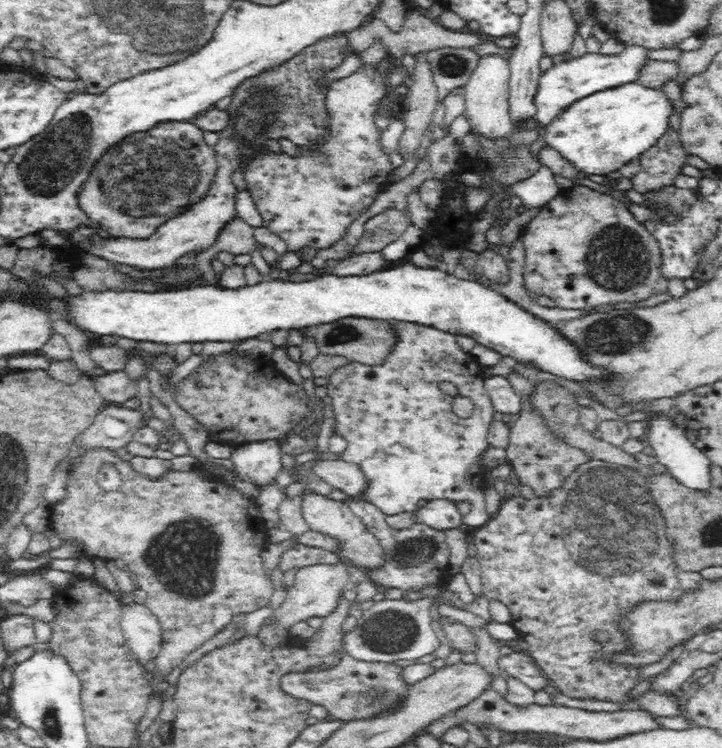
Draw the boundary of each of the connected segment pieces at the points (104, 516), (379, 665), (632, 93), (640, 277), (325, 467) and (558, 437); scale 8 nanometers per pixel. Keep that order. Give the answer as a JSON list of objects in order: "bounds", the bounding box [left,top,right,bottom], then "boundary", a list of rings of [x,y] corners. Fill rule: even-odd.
[{"bounds":[51,448,275,676],"boundary":[[[97,448],[80,455],[67,476],[68,496],[54,503],[52,515],[55,518],[51,528],[62,542],[78,540],[85,548],[86,557],[102,560],[124,558],[128,564],[132,564],[127,570],[140,588],[148,593],[144,605],[160,619],[162,625],[162,651],[153,660],[158,674],[166,676],[171,673],[206,640],[218,634],[224,626],[232,624],[238,614],[245,615],[270,605],[275,584],[273,577],[270,578],[270,574],[264,571],[264,558],[260,556],[268,545],[267,529],[256,502],[238,504],[238,500],[246,496],[232,484],[222,483],[224,498],[218,502],[208,498],[208,480],[214,478],[210,472],[200,468],[192,471],[170,470],[157,481],[145,480],[131,469],[129,461],[122,460],[115,451]],[[104,464],[113,466],[119,472],[121,485],[116,490],[102,490],[102,485],[98,484]],[[151,542],[152,556],[143,556]]]},{"bounds":[280,651,412,722],"boundary":[[[343,651],[340,662],[319,671],[290,672],[281,676],[280,686],[290,696],[302,699],[328,711],[329,720],[352,722],[366,718],[394,716],[402,710],[404,702],[412,694],[412,685],[404,679],[404,668],[388,662],[364,662]]]},{"bounds":[544,82,674,179],"boundary":[[[632,82],[625,86],[590,94],[546,124],[544,142],[556,150],[566,162],[588,177],[601,179],[620,171],[626,164],[640,158],[666,132],[674,108],[666,94],[658,88],[642,87]]]},{"bounds":[520,186,662,310],"boundary":[[[586,186],[560,190],[557,196],[545,204],[524,226],[520,236],[525,248],[523,273],[526,287],[537,294],[549,296],[558,307],[580,310],[603,304],[634,303],[646,300],[654,294],[654,286],[662,266],[660,243],[654,234],[646,229],[644,222],[636,220],[636,216],[628,210],[626,204],[612,197],[608,191],[591,190]]]},{"bounds":[315,460,366,495],"boundary":[[[317,460],[315,464],[316,476],[327,479],[330,486],[342,490],[344,494],[358,495],[366,486],[363,474],[359,472],[357,464],[339,460]]]},{"bounds":[505,372,592,499],"boundary":[[[511,372],[507,376],[514,390],[521,396],[521,409],[519,418],[516,418],[514,426],[509,428],[509,443],[505,453],[512,470],[512,477],[521,486],[529,486],[536,497],[553,499],[556,492],[564,486],[564,480],[568,480],[572,472],[576,473],[578,466],[592,460],[592,455],[576,447],[563,438],[563,432],[550,429],[549,422],[542,412],[532,403],[534,388],[521,376]]]}]

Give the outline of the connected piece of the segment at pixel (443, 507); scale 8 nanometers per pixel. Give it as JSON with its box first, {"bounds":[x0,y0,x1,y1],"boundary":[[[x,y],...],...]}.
{"bounds":[416,499,463,532],"boundary":[[[450,499],[434,500],[419,507],[419,510],[416,511],[416,522],[445,532],[462,526],[463,516],[454,501],[450,501]]]}

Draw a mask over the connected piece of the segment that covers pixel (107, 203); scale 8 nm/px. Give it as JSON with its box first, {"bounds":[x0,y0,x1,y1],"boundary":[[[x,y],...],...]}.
{"bounds":[78,121,217,238],"boundary":[[[176,121],[126,136],[102,154],[90,181],[78,192],[82,211],[110,237],[148,238],[158,226],[190,210],[210,190],[217,174],[217,160],[214,147],[203,139],[203,132],[191,122]]]}

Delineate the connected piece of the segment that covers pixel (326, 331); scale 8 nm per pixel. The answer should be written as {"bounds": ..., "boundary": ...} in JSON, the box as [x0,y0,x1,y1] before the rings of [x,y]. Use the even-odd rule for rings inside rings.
{"bounds":[310,318,395,366],"boundary":[[[344,318],[340,321],[319,325],[310,330],[315,339],[319,354],[324,356],[341,356],[348,362],[359,362],[374,366],[382,364],[395,343],[393,332],[390,330],[390,322],[378,323],[376,320],[366,318]]]}

